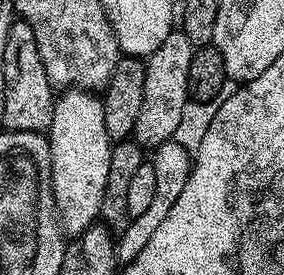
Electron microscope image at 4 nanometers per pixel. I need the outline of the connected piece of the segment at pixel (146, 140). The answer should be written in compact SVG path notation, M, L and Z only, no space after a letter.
M174 30L163 38L159 50L152 52L145 60L147 82L143 85L143 106L139 109L139 119L135 122L132 135L142 149L152 150L173 138L183 115L183 106L190 101L187 74L191 70L194 51L195 45L189 41L187 34Z

